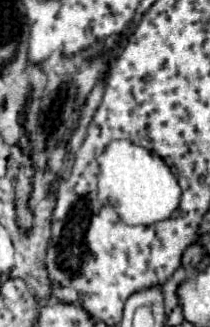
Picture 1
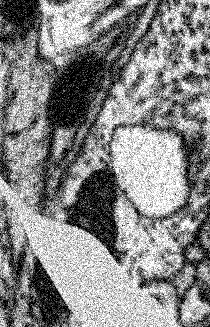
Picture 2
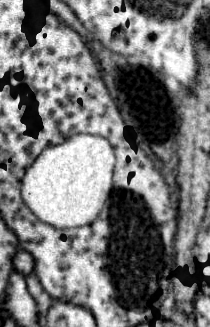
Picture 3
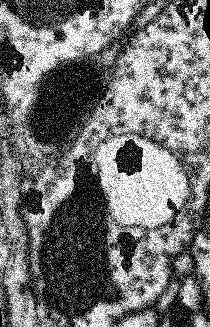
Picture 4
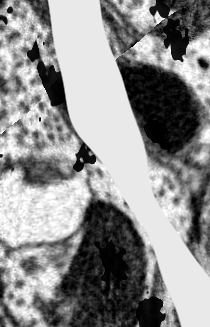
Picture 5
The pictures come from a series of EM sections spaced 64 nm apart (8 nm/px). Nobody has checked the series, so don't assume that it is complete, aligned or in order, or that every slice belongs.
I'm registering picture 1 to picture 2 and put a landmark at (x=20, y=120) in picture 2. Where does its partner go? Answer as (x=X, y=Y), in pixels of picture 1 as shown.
(x=10, y=131)

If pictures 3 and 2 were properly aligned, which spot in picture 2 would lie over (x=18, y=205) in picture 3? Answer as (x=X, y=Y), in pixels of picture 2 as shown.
(x=194, y=202)

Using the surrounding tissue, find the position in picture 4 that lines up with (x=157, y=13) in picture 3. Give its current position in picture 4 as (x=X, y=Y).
(x=52, y=13)

